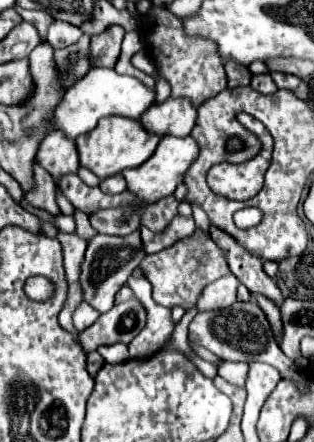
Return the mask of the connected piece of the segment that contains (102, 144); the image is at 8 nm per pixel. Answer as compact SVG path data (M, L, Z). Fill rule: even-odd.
M111 115L111 117L105 117L99 121L99 125L77 137L75 143L77 143L77 151L79 151L79 163L81 167L87 167L89 171L93 171L99 179L105 179L109 175L117 175L121 173L123 169L133 169L133 167L139 167L143 165L155 151L157 143L159 143L159 135L155 133L149 133L141 121L135 121L135 119L127 119L127 117L117 117L117 115Z

